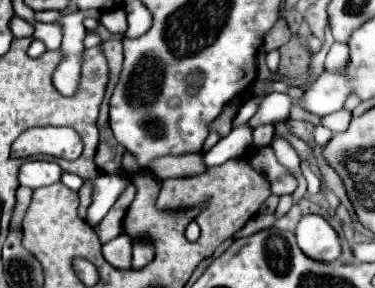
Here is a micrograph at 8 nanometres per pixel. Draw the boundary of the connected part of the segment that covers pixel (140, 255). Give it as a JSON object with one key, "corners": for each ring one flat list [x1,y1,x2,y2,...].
{"corners":[[136,242,134,244,134,254,132,254,132,268,138,270,138,268,144,268,150,260,154,258,154,250,142,242]]}

